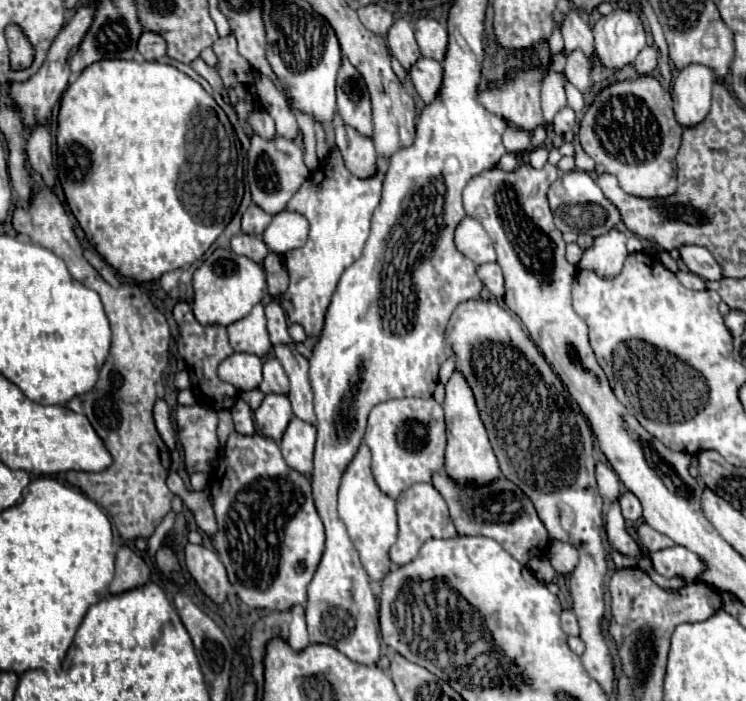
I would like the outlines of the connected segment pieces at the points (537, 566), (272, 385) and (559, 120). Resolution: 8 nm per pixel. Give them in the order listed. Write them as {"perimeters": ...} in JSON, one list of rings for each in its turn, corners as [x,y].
{"perimeters":[[[[538,558],[538,560],[532,560],[530,564],[528,564],[528,568],[536,574],[536,578],[540,580],[540,582],[544,582],[544,584],[550,584],[552,580],[554,580],[554,568],[552,568],[552,564],[546,560],[546,558]]],[[[268,356],[264,360],[264,380],[258,388],[264,394],[270,394],[270,392],[286,394],[288,392],[288,376],[286,376],[284,368],[280,366],[280,362],[274,356]]],[[[564,108],[564,110],[560,110],[560,112],[556,114],[556,122],[554,122],[552,126],[554,126],[554,132],[556,132],[558,136],[564,136],[566,132],[572,130],[574,124],[576,124],[576,114],[574,114],[574,110],[572,110],[572,108]]]]}

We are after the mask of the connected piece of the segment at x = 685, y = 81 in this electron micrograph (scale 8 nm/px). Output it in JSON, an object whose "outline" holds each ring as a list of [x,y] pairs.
{"outline":[[[690,64],[682,68],[676,76],[672,98],[674,114],[680,126],[696,126],[708,116],[710,106],[710,82],[714,86],[714,76],[706,66]]]}

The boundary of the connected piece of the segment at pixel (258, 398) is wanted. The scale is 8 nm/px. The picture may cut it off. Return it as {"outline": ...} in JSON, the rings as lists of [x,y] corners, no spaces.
{"outline":[[[254,388],[254,390],[248,390],[248,392],[242,392],[240,394],[240,398],[252,408],[252,410],[256,410],[258,406],[260,406],[260,402],[262,402],[262,398],[264,398],[264,394],[258,390],[258,388]]]}

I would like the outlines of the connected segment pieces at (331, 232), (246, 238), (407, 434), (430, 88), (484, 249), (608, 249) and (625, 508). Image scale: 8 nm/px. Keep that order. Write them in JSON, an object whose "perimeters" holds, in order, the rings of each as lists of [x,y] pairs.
{"perimeters":[[[[338,150],[330,152],[322,174],[324,178],[318,186],[318,172],[312,172],[286,206],[286,210],[304,214],[310,224],[310,232],[306,246],[284,254],[290,284],[288,290],[280,296],[280,304],[284,306],[288,320],[302,324],[310,336],[318,336],[324,326],[324,314],[340,280],[340,274],[362,254],[362,246],[370,234],[370,220],[376,206],[380,204],[384,184],[382,168],[378,168],[372,178],[356,178],[344,166]]],[[[238,234],[232,238],[232,250],[236,254],[242,254],[258,264],[264,262],[266,254],[268,254],[268,246],[264,244],[262,238],[258,236],[250,236],[250,234]]],[[[400,398],[380,402],[368,416],[364,444],[372,452],[372,474],[376,484],[384,494],[398,498],[398,494],[412,484],[430,482],[432,472],[444,468],[444,410],[434,398]]],[[[418,58],[412,66],[410,66],[410,78],[414,82],[416,92],[420,94],[420,98],[430,104],[436,98],[436,92],[442,84],[442,64],[430,58]]],[[[464,216],[456,228],[456,248],[476,264],[496,260],[492,240],[488,238],[484,226],[470,216]]],[[[616,228],[604,236],[598,236],[594,246],[584,252],[578,268],[594,270],[598,276],[616,276],[628,256],[626,240],[628,236]]],[[[624,492],[620,496],[620,506],[622,506],[622,514],[628,522],[636,522],[642,518],[642,506],[640,500],[632,494],[632,492]]]]}

